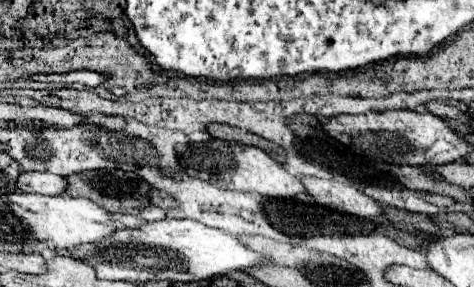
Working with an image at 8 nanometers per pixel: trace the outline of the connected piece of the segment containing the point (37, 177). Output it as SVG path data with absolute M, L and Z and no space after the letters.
M22 172L18 178L18 190L36 192L36 194L62 194L66 188L66 180L62 176L50 172Z

